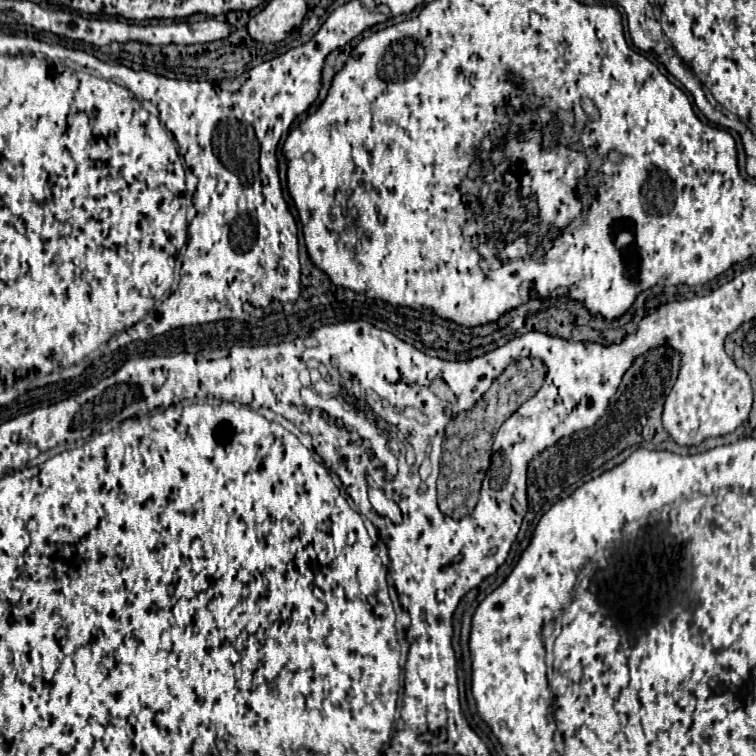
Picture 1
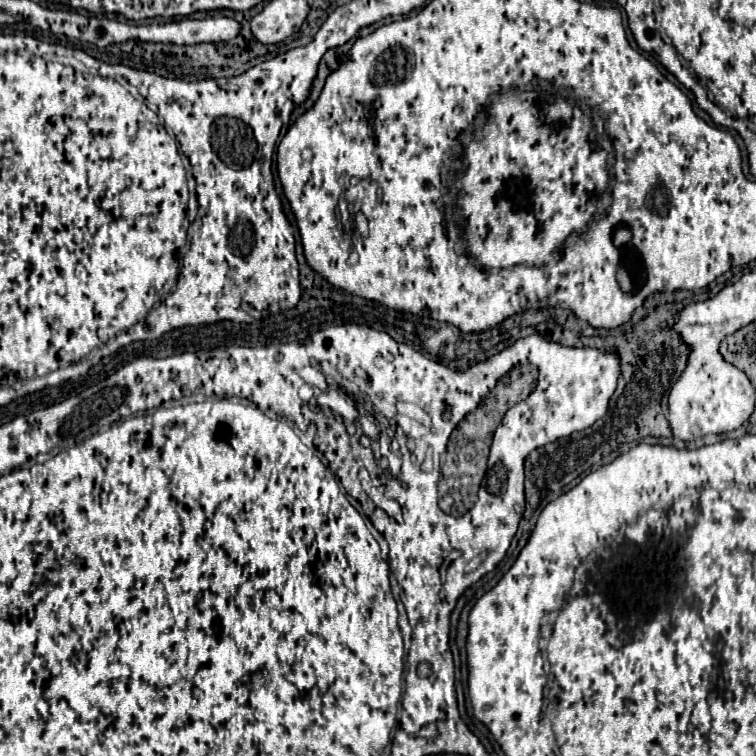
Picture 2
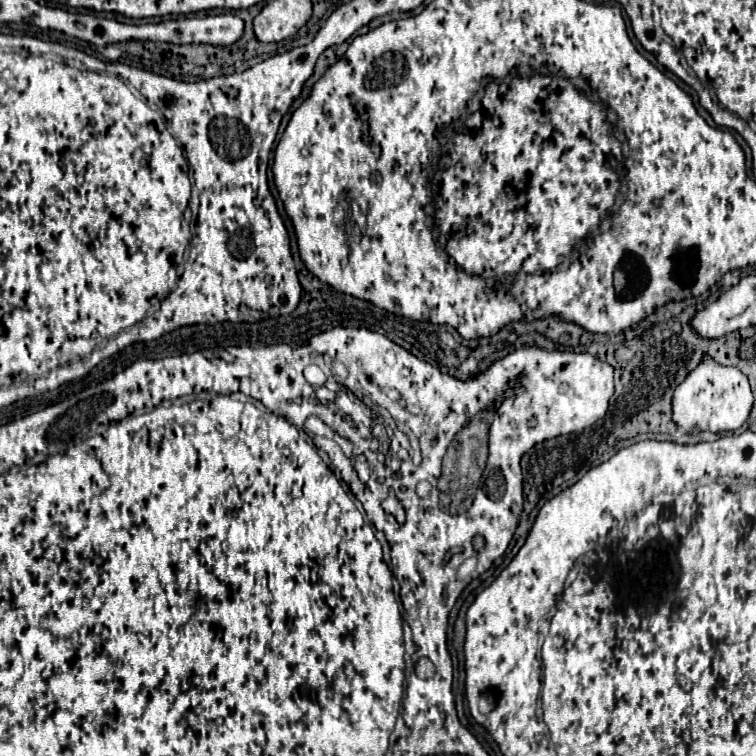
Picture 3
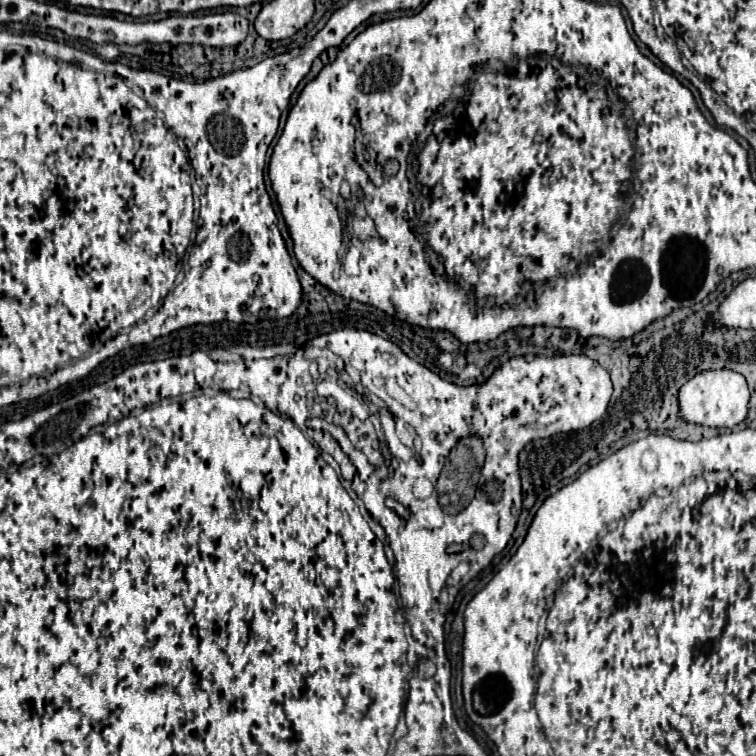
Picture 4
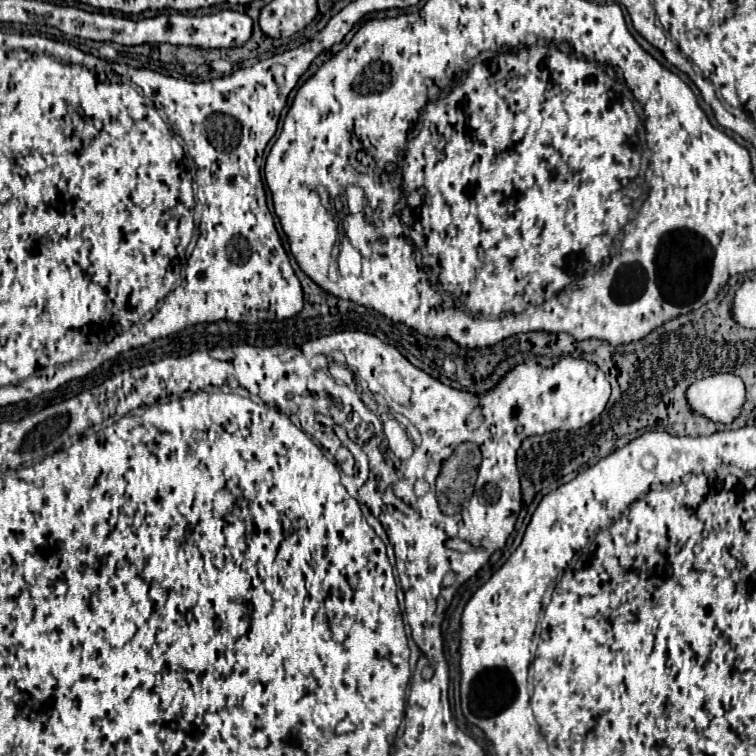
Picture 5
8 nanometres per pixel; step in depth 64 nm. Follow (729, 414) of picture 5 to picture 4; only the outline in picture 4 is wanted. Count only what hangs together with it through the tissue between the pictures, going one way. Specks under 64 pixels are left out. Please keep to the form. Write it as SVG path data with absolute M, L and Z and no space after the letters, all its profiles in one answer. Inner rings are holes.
M730 370L700 372L680 388L680 416L686 422L696 422L712 428L734 428L736 424L740 424L746 418L748 402L750 392L744 376Z

